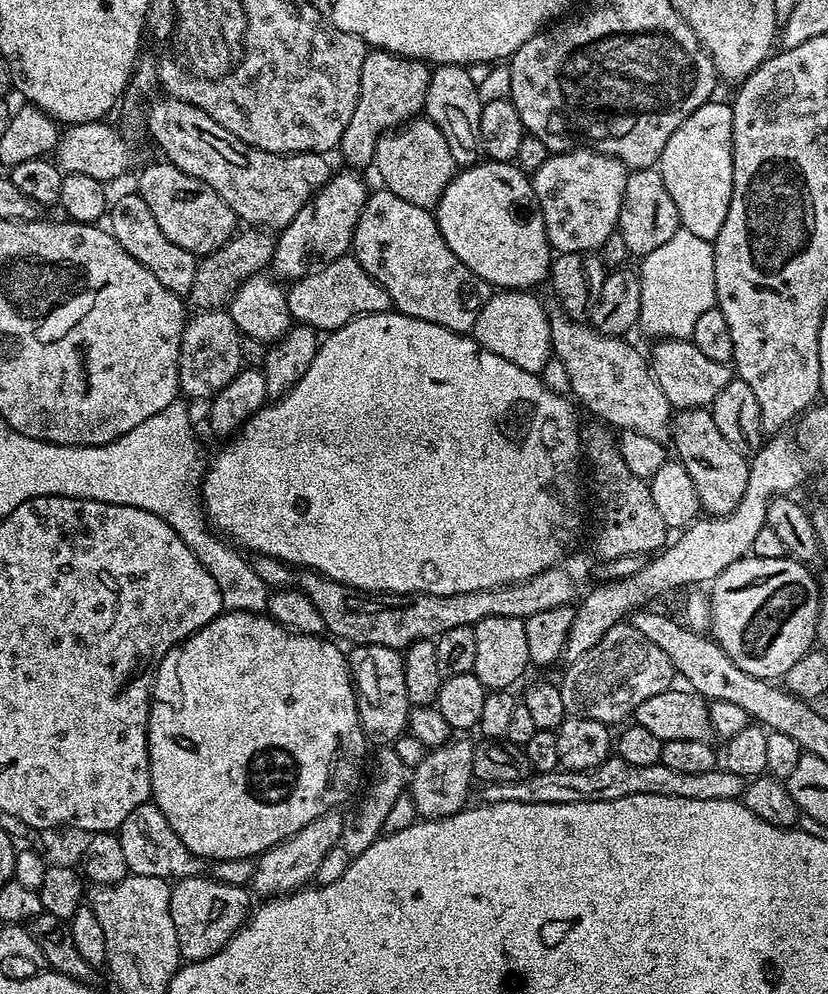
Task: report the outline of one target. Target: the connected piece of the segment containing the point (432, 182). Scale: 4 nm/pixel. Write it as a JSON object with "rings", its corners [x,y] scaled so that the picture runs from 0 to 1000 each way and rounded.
{"rings":[[[516,119],[495,121],[472,133],[465,133],[454,144],[449,165],[467,192],[481,195],[481,199],[490,199],[490,203],[500,203],[500,207],[518,211],[531,204],[539,187],[553,172],[543,147],[539,147],[539,139],[534,139],[534,131]]]}

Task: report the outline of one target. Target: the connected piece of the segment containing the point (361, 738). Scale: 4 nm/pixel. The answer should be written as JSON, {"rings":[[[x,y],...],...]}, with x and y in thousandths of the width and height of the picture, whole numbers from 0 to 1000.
{"rings":[[[272,614],[194,662],[193,669],[188,671],[188,687],[184,689],[184,710],[179,713],[179,770],[184,788],[181,805],[199,820],[200,827],[232,859],[251,867],[313,863],[350,839],[365,835],[365,831],[409,814],[409,809],[429,795],[435,776],[440,773],[440,777],[442,773],[440,760],[447,754],[447,745],[432,722],[430,692],[425,689],[417,653],[411,653],[412,649],[400,643],[391,643],[390,639],[366,640],[362,636],[344,632],[322,618]]]}

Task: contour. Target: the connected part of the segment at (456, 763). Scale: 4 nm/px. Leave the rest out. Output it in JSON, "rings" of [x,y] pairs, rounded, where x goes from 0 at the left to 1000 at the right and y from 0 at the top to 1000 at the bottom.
{"rings":[[[542,743],[531,753],[513,756],[510,767],[496,774],[495,800],[504,818],[514,825],[534,825],[539,821],[548,821],[560,816],[566,808],[565,796],[572,790],[570,780],[571,745]]]}

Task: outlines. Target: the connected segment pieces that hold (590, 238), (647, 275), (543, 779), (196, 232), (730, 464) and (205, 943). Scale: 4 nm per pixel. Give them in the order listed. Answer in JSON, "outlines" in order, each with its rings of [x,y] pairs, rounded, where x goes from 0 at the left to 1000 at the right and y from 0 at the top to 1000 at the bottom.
{"outlines":[[[[704,147],[663,156],[662,161],[641,174],[643,190],[655,211],[662,244],[673,255],[728,251],[732,239],[745,232],[749,223],[758,174],[750,161]]],[[[820,232],[772,263],[775,284],[775,308],[772,333],[792,342],[830,342],[838,336],[839,325],[865,305],[862,252],[854,241]]],[[[736,760],[713,775],[673,775],[643,777],[629,785],[585,789],[580,805],[586,809],[601,807],[630,807],[632,809],[692,809],[693,807],[742,807],[746,803],[761,803],[766,799],[795,799],[835,805],[894,805],[901,792],[900,782],[879,776],[873,771],[853,775],[853,779],[819,779],[803,769],[764,771],[756,763]]],[[[179,165],[169,173],[169,189],[167,195],[181,207],[181,215],[186,215],[196,235],[210,243],[210,247],[220,247],[220,252],[232,255],[238,260],[251,258],[263,252],[286,232],[287,222],[283,211],[245,185],[239,179],[227,177],[209,165]]],[[[829,410],[815,415],[812,424],[810,450],[816,450],[815,458],[821,466],[829,469],[829,477],[838,485],[838,491],[843,493],[845,510],[856,520],[876,519],[882,517],[896,505],[896,499],[901,497],[903,488],[905,460],[897,459],[882,445],[877,445],[877,440],[862,429],[862,421],[855,410]]],[[[227,881],[208,889],[205,924],[210,928],[210,940],[215,940],[217,961],[227,968],[248,966],[268,956],[302,921],[298,892],[289,888],[269,889],[266,885],[255,885],[252,881]]]]}

